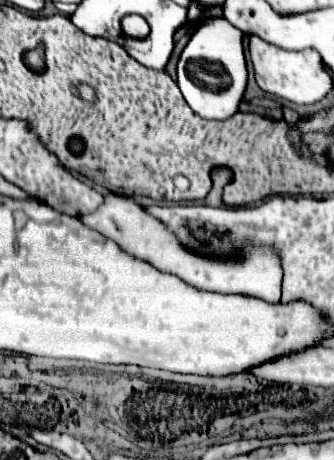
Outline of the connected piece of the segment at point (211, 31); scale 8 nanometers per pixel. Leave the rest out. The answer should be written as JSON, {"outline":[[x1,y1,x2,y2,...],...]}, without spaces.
{"outline":[[224,17,204,21,180,55,176,82,186,103,196,115,216,121,236,115,240,111,240,103,248,83,242,31,228,23]]}

